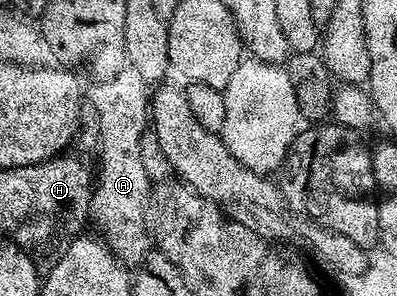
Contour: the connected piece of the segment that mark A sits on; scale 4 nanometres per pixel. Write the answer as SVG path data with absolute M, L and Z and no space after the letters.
M133 68L121 70L116 76L103 78L93 83L94 91L89 91L88 102L98 113L98 138L102 141L102 168L96 174L96 185L90 195L90 218L99 226L101 237L105 238L115 254L127 264L141 263L152 250L152 230L146 227L146 206L150 202L150 174L142 159L142 137L148 134L152 122L152 90Z

